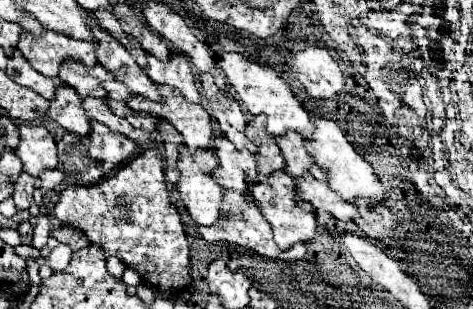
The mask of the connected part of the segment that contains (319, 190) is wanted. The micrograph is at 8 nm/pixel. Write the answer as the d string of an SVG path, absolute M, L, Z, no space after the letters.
M305 173L301 179L297 179L295 185L299 185L297 189L299 189L301 199L309 201L317 211L325 211L333 219L337 219L341 223L347 223L347 225L353 225L355 223L353 217L357 213L357 207L351 205L351 203L345 203L337 193L333 193L329 189L327 181L319 181L313 175Z

